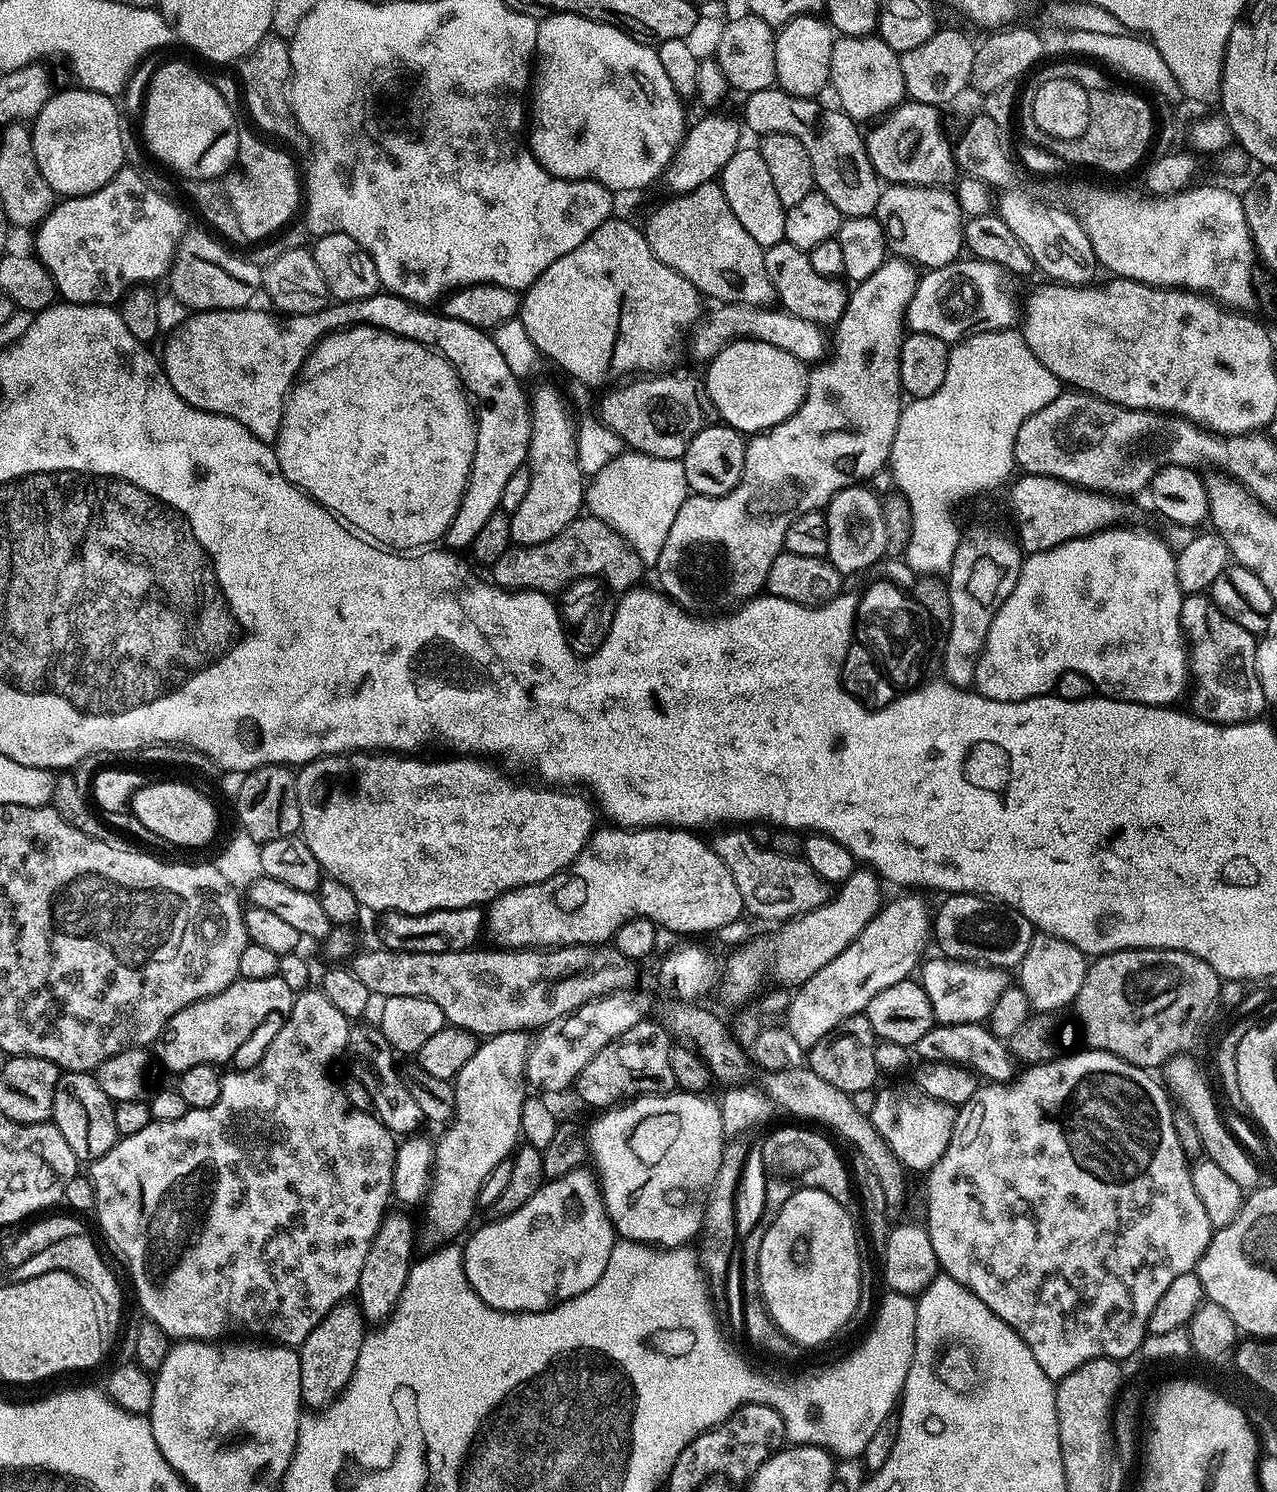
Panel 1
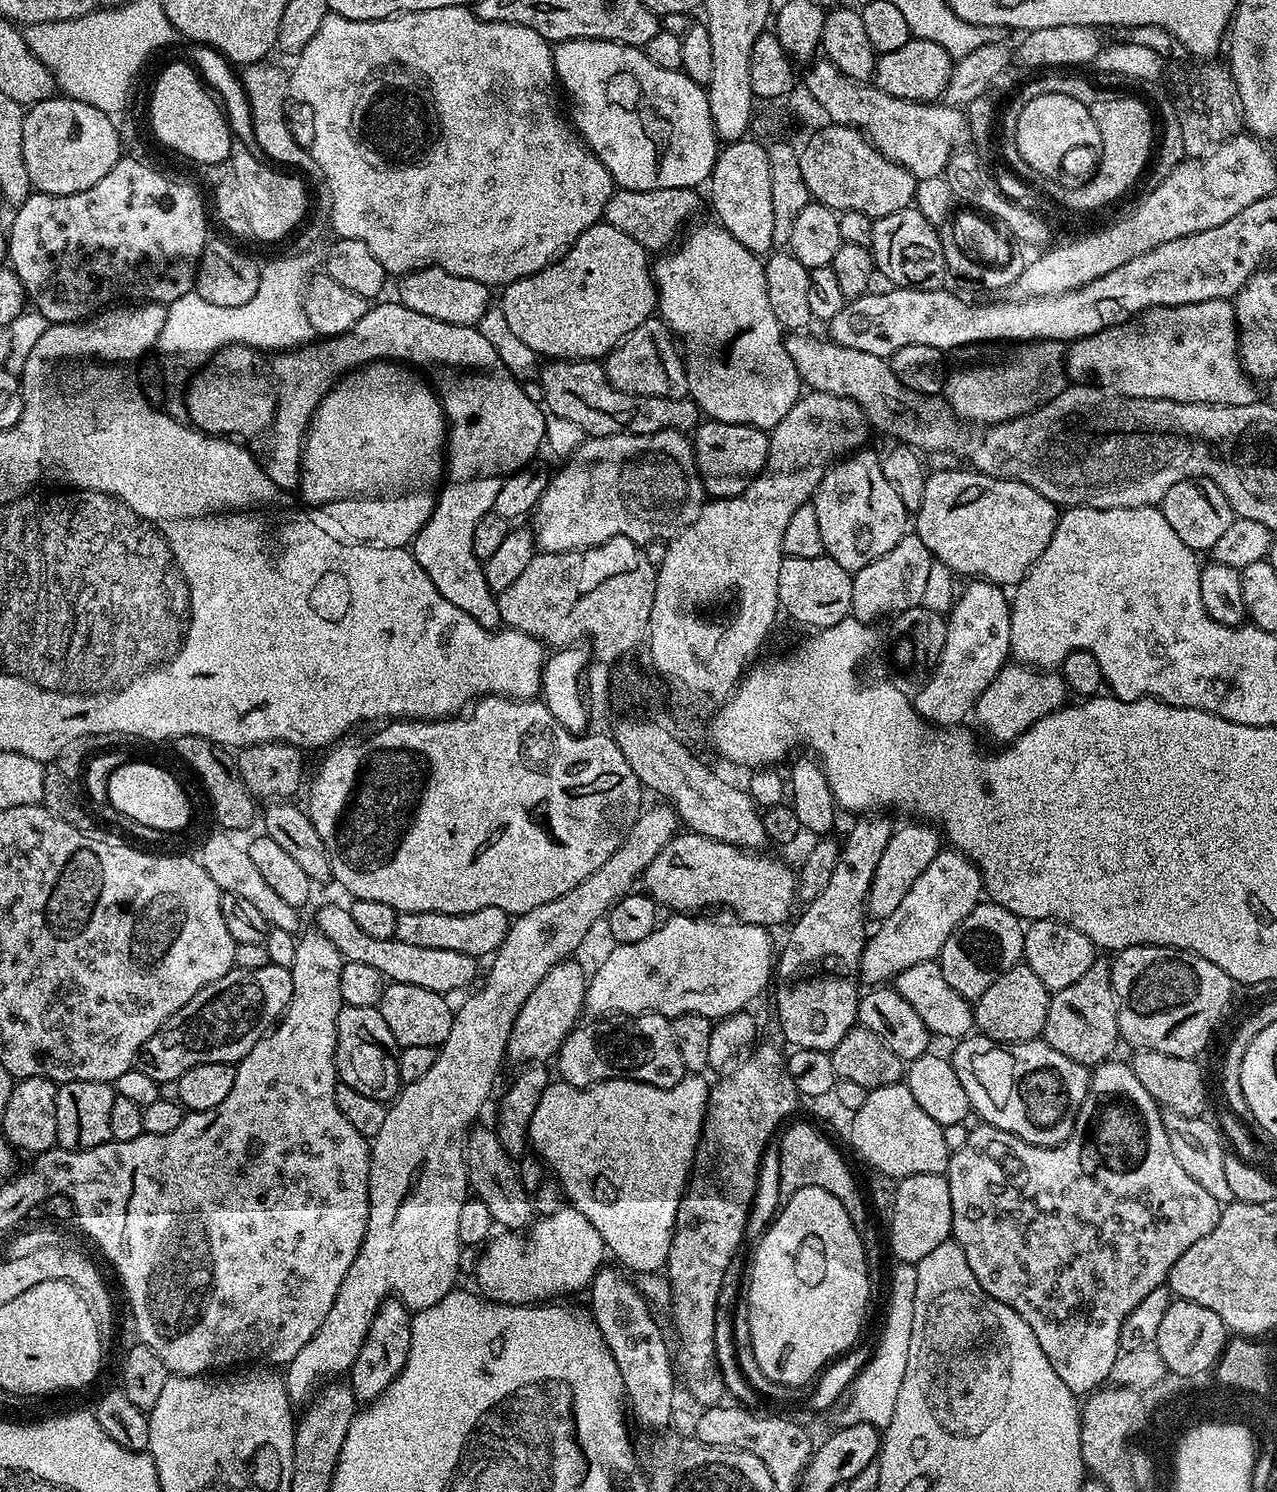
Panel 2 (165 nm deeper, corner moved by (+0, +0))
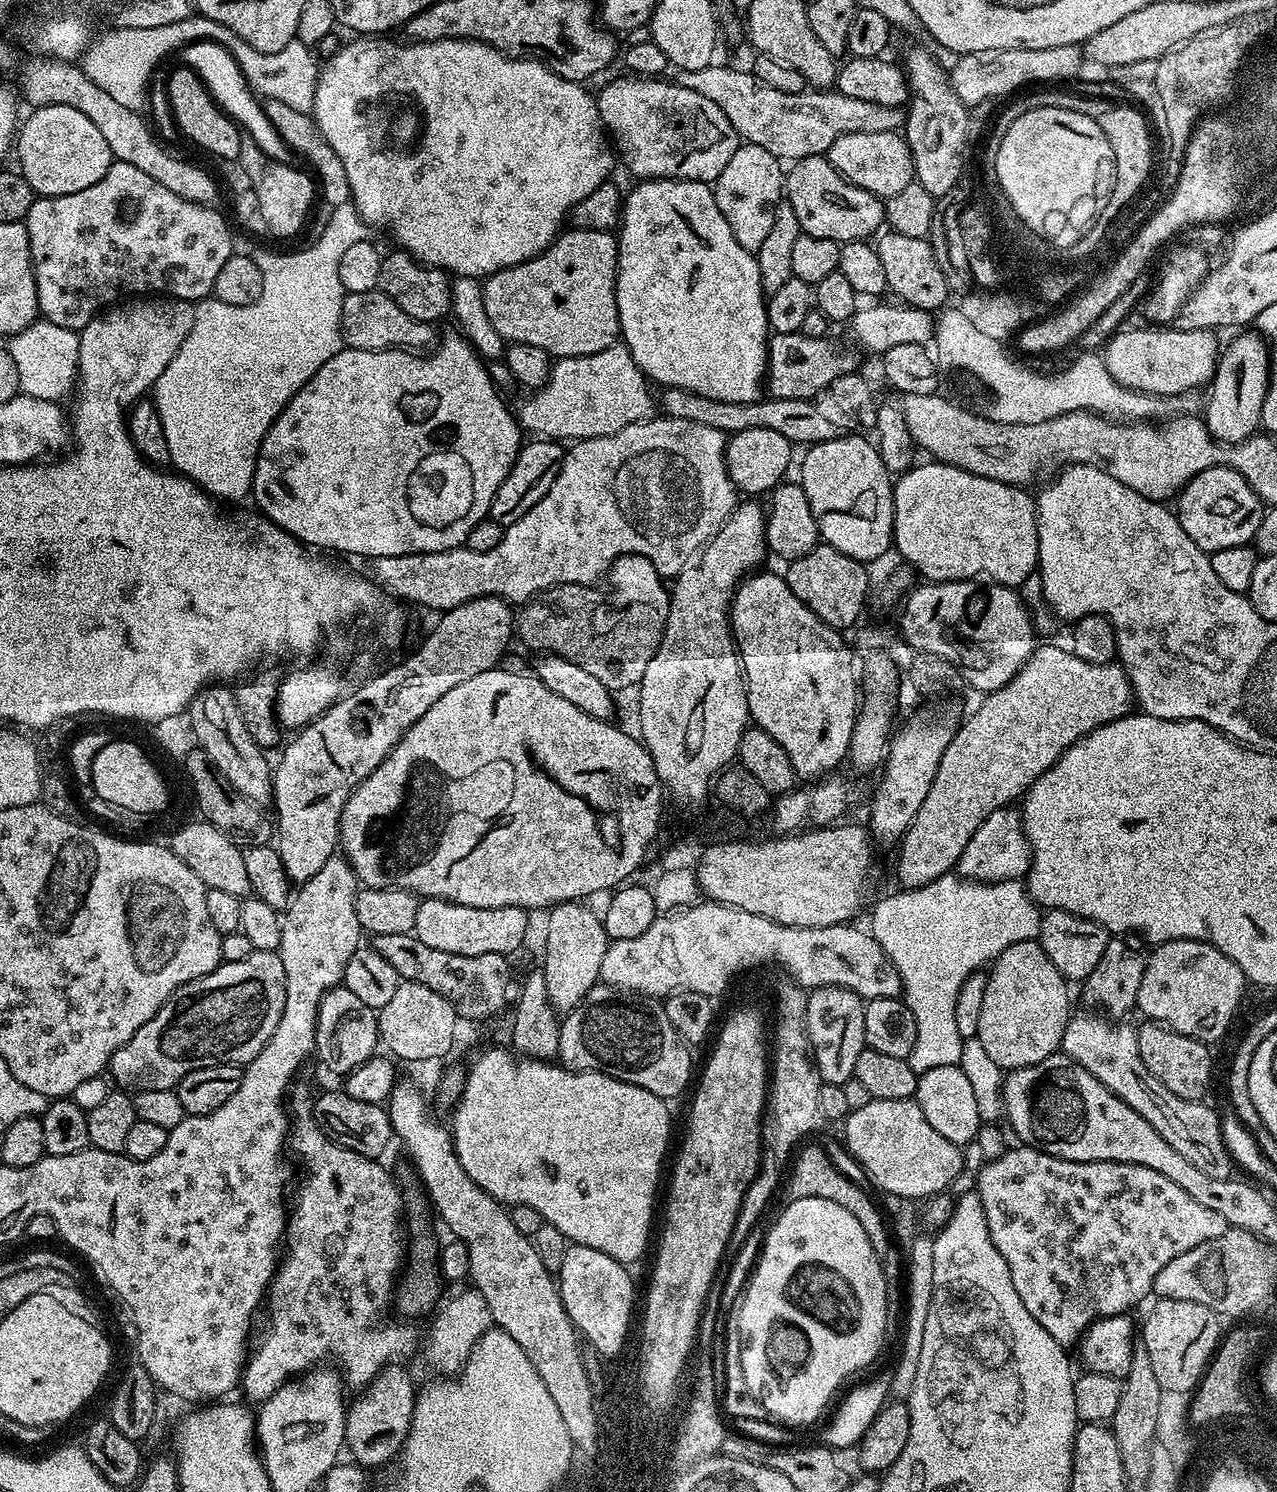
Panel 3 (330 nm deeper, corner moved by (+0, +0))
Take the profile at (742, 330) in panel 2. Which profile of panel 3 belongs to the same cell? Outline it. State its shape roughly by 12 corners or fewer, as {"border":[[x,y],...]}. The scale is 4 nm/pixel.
{"border":[[711,183],[622,200],[624,347],[664,388],[761,399],[768,305]]}

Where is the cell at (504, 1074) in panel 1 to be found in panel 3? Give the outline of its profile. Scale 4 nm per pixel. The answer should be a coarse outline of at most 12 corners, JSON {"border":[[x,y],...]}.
{"border":[[580,902],[547,913],[546,990],[557,1013],[584,1003],[609,946]]}

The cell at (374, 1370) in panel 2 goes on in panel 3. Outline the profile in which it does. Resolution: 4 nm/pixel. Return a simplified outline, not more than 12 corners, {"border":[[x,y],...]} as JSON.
{"border":[[389,1362],[344,1414],[346,1452],[365,1470],[397,1459],[417,1385]]}

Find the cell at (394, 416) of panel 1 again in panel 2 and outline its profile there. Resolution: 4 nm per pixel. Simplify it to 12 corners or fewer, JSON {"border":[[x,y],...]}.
{"border":[[378,360],[320,399],[299,499],[349,541],[408,548],[448,422]]}

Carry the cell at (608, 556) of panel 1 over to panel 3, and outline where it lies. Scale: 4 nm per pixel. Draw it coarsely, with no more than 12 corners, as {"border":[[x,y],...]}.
{"border":[[645,556],[595,587],[559,584],[514,628],[609,690],[635,689],[664,637],[670,592]]}

